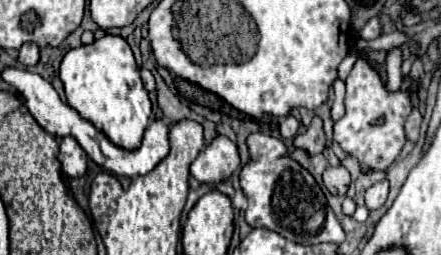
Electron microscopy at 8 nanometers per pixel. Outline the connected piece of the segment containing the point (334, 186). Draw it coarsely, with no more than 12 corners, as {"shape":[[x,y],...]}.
{"shape":[[329,166],[323,172],[327,190],[345,196],[349,172],[343,166]]}

